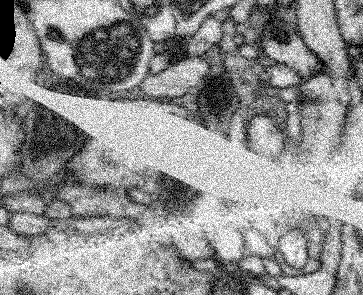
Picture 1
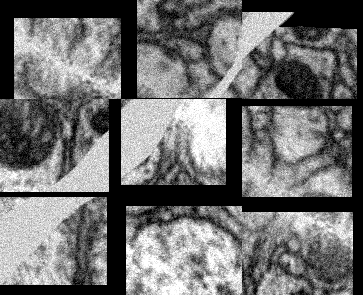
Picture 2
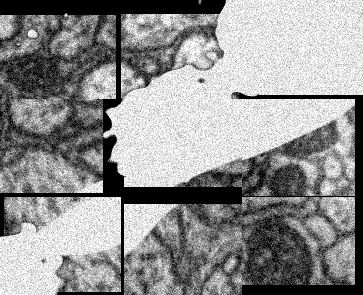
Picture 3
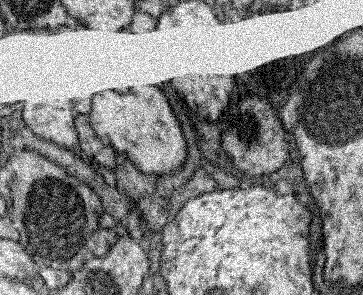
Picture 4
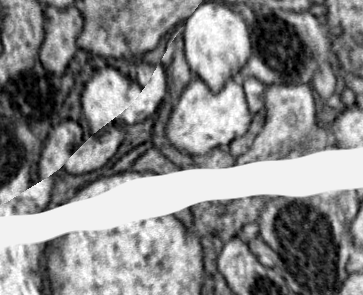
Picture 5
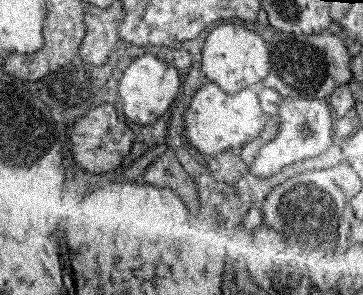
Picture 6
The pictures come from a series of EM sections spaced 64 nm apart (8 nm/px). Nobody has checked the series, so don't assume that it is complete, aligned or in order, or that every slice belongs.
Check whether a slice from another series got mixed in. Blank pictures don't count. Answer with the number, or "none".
1

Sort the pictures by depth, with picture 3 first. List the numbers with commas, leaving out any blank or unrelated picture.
3, 6, 5, 4, 2

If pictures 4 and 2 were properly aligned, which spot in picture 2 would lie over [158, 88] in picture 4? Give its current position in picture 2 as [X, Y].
[202, 93]

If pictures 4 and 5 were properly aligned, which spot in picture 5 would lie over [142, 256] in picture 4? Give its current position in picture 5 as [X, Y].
[223, 256]

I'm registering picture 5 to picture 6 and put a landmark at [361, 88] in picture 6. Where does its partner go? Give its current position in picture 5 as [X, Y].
[344, 72]

